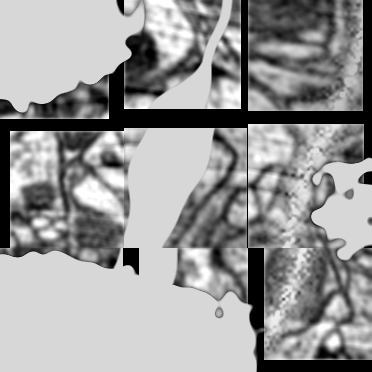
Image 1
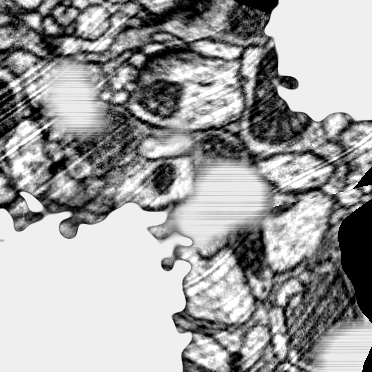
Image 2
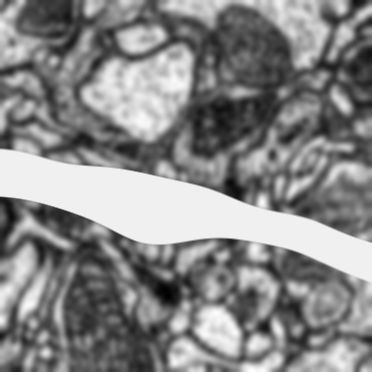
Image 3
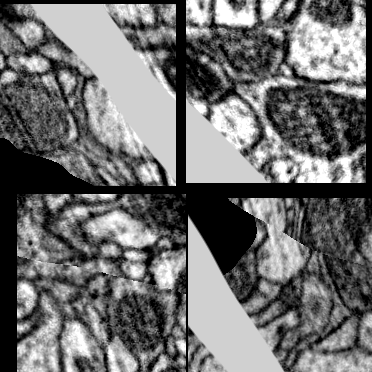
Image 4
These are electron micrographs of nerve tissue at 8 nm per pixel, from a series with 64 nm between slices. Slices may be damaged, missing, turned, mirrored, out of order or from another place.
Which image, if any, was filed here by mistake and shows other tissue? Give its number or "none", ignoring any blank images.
3

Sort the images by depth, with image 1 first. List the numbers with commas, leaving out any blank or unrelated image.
1, 4, 2

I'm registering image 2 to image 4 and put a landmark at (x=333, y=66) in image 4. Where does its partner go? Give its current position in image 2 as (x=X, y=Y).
(x=228, y=91)

